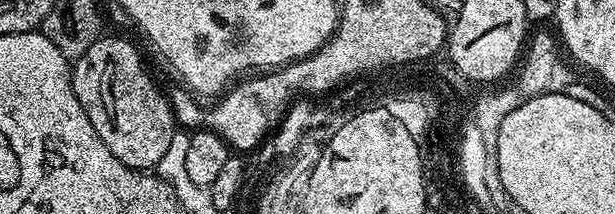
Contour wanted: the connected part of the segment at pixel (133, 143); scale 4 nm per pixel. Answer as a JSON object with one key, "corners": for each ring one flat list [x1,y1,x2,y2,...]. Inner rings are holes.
{"corners":[[105,34,94,41,82,57,75,60,71,68,72,92,78,97,90,125,94,125,94,133,102,137,106,149,118,161,133,169,152,169,170,145,170,137,178,130,176,117,172,113,172,105,167,94,160,92,160,87,148,76,136,47,128,39,115,39,114,36]]}

